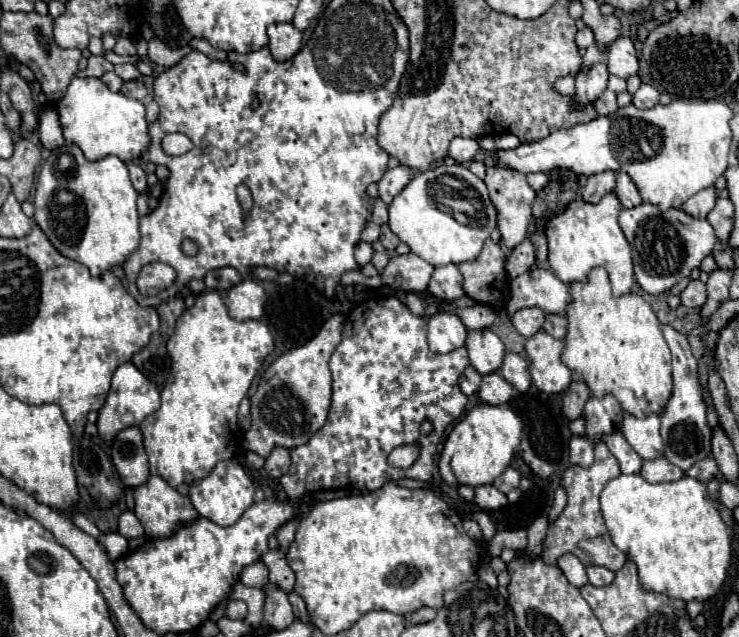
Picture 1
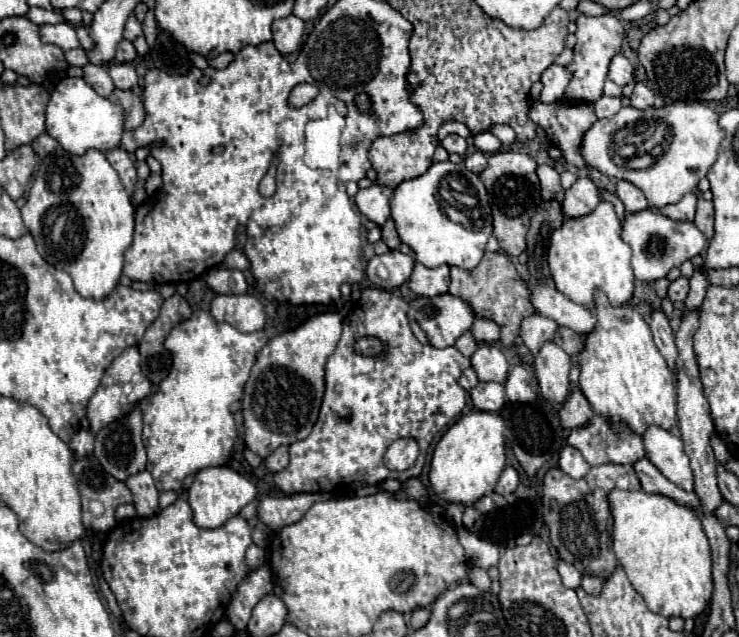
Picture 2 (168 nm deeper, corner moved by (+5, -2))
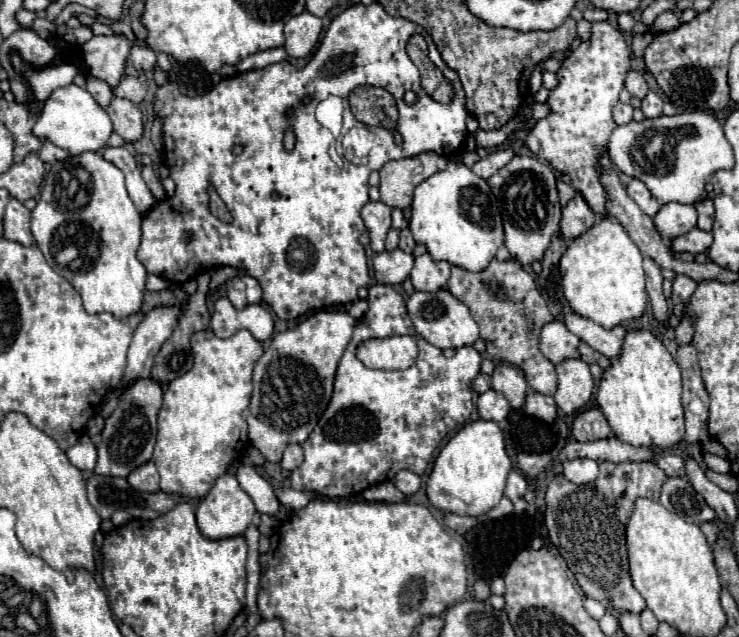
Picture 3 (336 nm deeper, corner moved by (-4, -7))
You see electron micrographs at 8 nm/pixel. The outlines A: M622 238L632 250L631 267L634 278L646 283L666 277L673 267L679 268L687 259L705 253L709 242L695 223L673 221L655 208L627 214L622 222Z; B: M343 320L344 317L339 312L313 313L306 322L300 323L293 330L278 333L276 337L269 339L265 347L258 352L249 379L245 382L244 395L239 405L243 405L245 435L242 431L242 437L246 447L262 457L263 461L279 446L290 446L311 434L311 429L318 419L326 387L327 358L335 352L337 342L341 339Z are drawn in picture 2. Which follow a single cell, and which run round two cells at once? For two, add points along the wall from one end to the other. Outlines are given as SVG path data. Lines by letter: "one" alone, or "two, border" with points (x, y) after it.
A: one
B: one

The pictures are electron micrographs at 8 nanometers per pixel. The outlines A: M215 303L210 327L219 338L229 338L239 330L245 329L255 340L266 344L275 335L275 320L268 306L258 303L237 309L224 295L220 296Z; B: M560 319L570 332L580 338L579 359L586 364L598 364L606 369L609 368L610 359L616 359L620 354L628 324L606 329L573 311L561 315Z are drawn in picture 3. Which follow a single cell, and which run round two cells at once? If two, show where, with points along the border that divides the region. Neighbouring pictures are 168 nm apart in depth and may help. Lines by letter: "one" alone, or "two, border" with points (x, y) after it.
A: one
B: two, border (581, 341), (585, 341), (609, 359)

